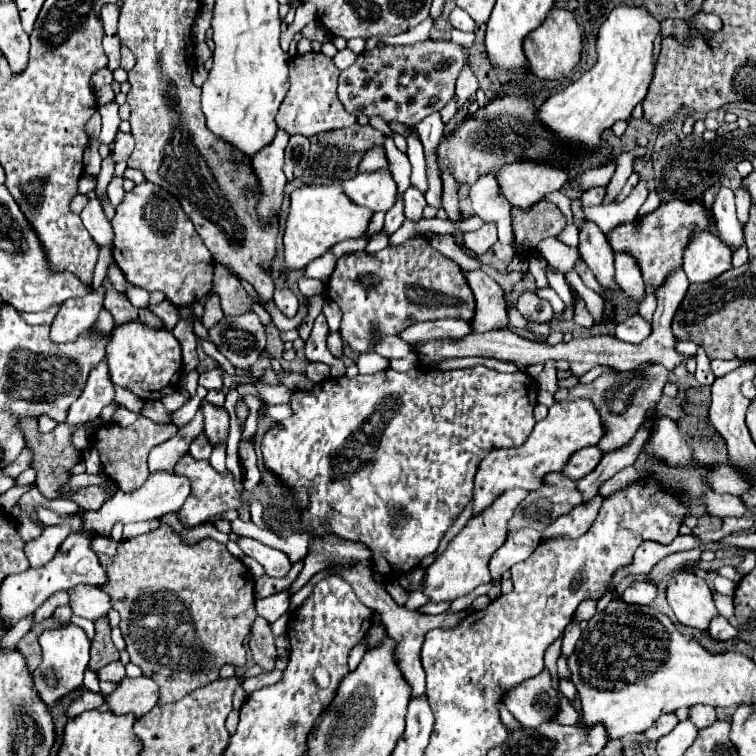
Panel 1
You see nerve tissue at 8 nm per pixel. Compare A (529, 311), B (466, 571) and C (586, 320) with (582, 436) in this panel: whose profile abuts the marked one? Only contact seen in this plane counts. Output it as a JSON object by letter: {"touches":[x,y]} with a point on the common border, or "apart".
{"A":"apart","B":{"touches":[498,495]},"C":"apart"}

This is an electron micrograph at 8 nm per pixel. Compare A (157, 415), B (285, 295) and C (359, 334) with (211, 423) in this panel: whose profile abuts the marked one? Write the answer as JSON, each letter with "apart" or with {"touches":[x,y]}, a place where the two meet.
{"A":"apart","B":"apart","C":"apart"}

